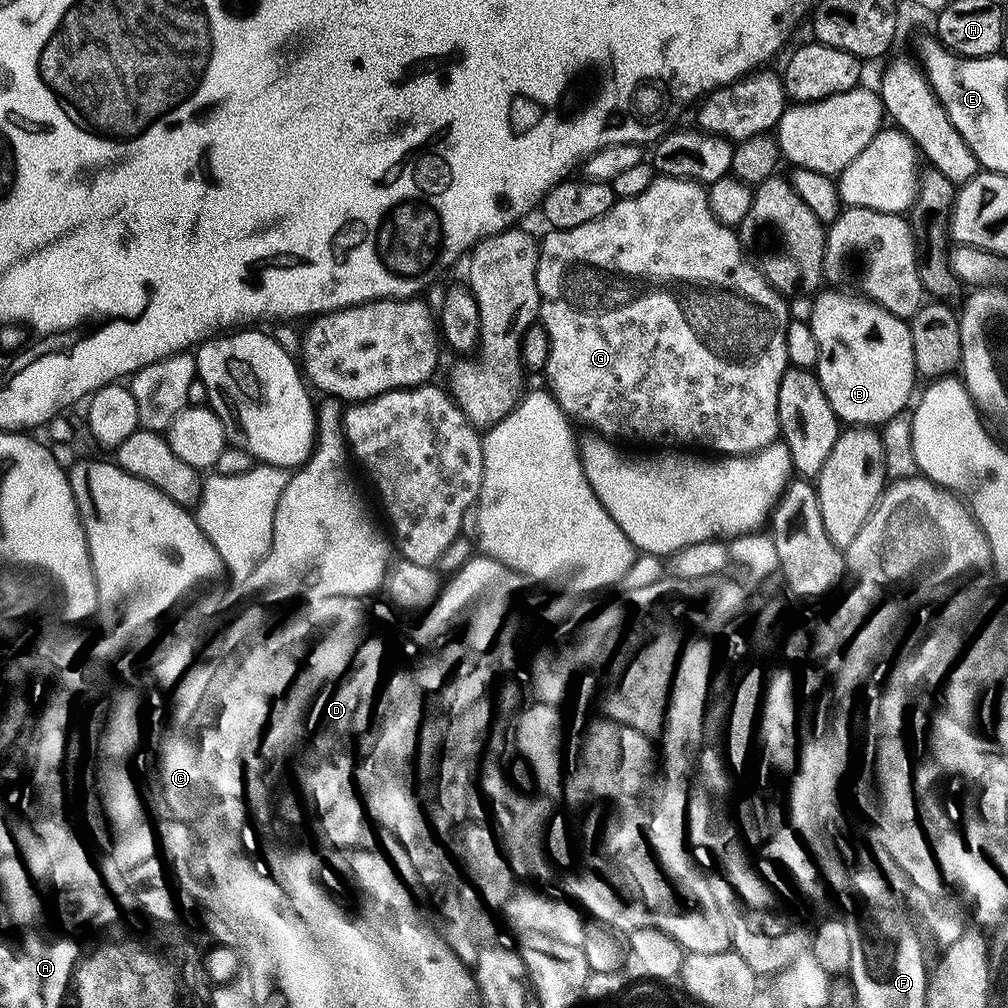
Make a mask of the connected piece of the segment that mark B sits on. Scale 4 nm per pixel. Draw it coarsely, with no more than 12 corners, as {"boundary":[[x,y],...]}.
{"boundary":[[821,291],[814,371],[836,419],[883,426],[918,381],[909,321]]}

